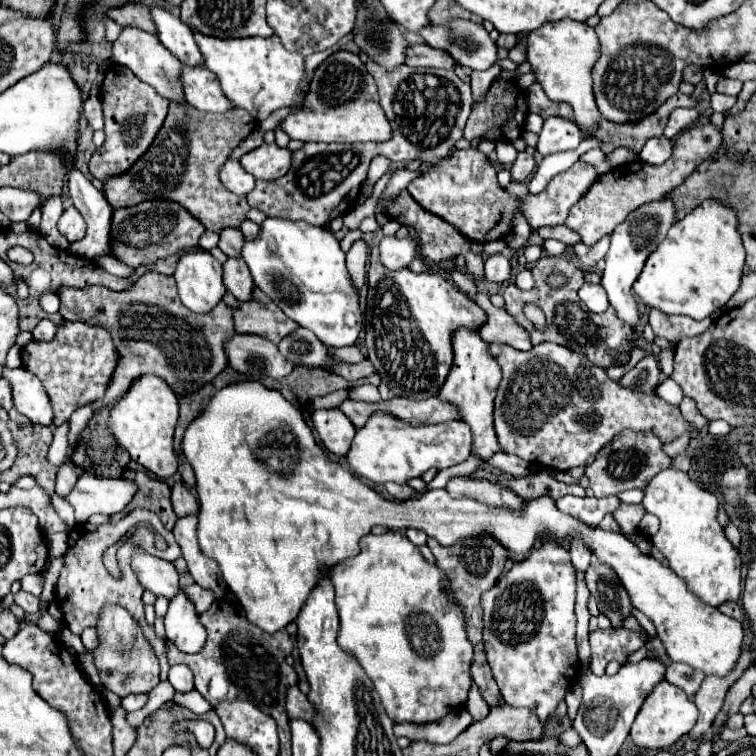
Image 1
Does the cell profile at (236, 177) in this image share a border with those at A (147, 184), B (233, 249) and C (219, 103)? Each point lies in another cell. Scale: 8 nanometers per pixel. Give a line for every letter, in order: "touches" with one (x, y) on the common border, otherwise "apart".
A: touches (223, 183)
B: apart
C: apart

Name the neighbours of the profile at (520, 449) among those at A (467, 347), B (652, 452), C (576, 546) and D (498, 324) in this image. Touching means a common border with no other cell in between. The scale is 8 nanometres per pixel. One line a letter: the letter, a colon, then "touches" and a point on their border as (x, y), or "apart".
A: touches (495, 396)
B: touches (630, 430)
C: apart
D: touches (511, 346)

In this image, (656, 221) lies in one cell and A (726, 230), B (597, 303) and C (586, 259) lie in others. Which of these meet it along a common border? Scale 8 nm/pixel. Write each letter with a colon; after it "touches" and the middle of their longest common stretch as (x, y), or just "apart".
A: touches (645, 262)
B: touches (606, 293)
C: touches (608, 246)

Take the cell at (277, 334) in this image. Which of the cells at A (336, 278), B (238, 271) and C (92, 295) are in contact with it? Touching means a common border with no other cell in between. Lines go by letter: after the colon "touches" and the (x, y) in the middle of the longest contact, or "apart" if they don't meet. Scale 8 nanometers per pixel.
A: touches (277, 306)
B: touches (252, 299)
C: touches (232, 322)

